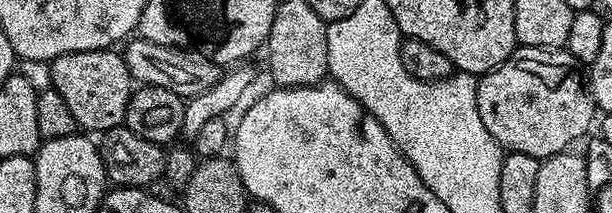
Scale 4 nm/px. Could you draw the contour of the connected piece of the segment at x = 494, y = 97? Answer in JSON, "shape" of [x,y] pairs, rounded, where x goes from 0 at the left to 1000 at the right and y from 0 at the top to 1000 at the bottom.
{"shape":[[[866,211],[840,230],[838,254],[822,300],[809,315],[802,338],[791,347],[781,376],[779,479],[783,484],[783,545],[789,559],[789,596],[796,596],[796,615],[802,615],[806,648],[819,676],[820,704],[868,728],[879,746],[905,737],[910,718],[925,714],[935,685],[930,681],[935,662],[946,657],[961,615],[962,582],[969,568],[969,531],[972,535],[969,465],[959,413],[959,380],[953,357],[953,324],[946,291],[923,230],[882,230],[881,221],[868,221]]]}

